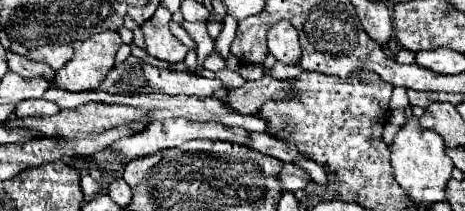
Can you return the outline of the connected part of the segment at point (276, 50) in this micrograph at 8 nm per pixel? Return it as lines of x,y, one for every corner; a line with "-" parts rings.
280,21
270,27
268,49
284,65
298,65
298,59
302,57
298,33
294,31
294,27
288,21

